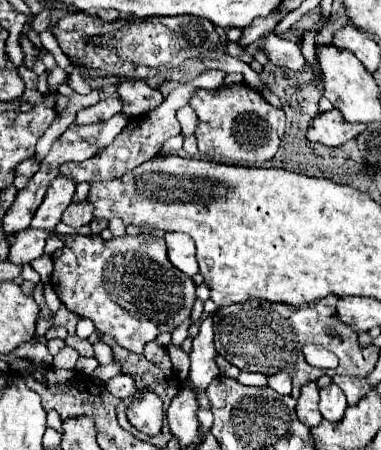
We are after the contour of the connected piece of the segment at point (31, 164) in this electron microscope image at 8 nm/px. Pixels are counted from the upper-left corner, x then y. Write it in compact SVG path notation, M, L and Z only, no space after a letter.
M30 158L24 160L16 167L16 176L26 176L26 178L31 178L40 167L40 162L36 158Z

